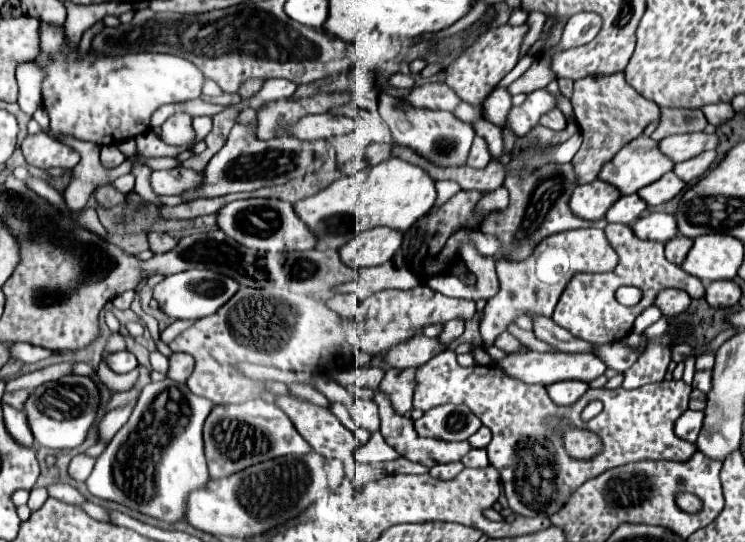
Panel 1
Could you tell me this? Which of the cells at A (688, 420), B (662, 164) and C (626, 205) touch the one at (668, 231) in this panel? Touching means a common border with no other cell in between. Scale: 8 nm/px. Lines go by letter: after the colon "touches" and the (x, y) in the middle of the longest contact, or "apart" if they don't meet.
A: apart
B: apart
C: touches (639, 217)

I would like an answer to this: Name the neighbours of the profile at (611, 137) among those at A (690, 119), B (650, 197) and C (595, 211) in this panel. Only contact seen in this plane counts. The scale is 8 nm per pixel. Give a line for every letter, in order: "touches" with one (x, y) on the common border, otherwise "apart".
A: touches (660, 115)
B: apart
C: touches (588, 182)

